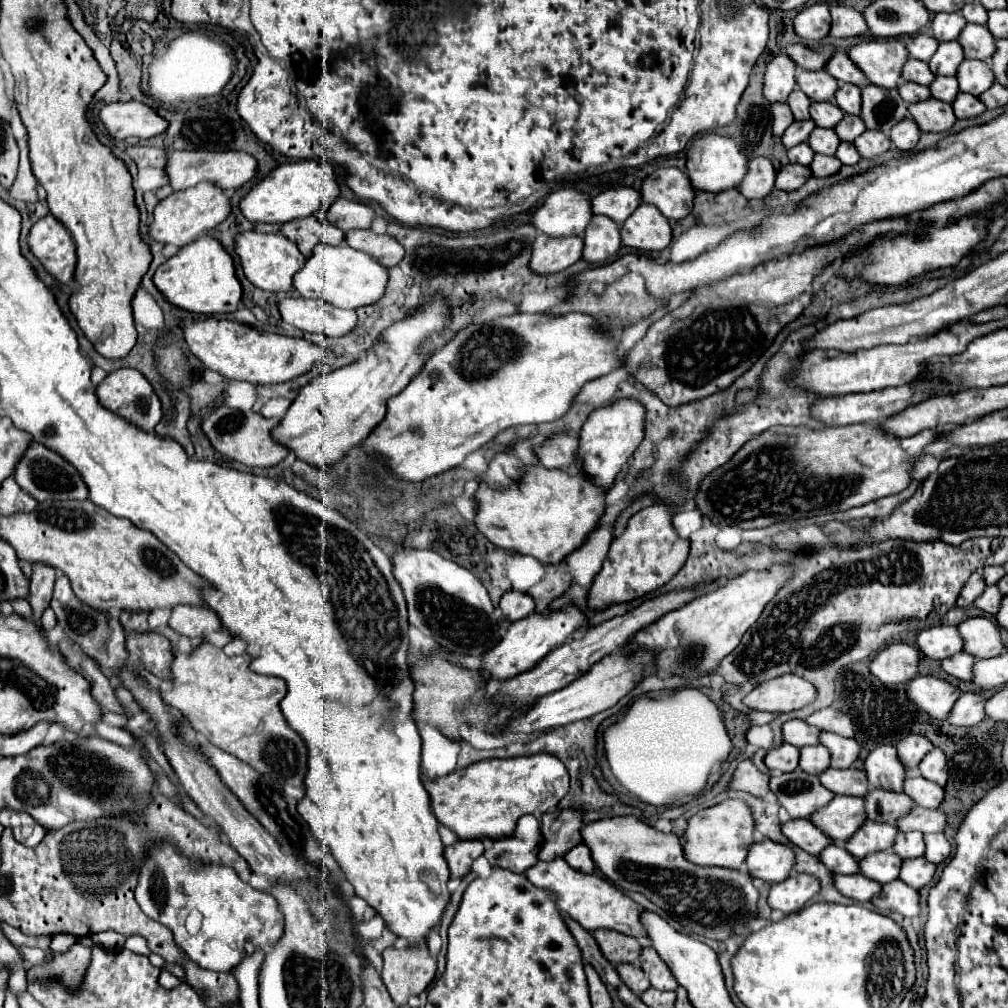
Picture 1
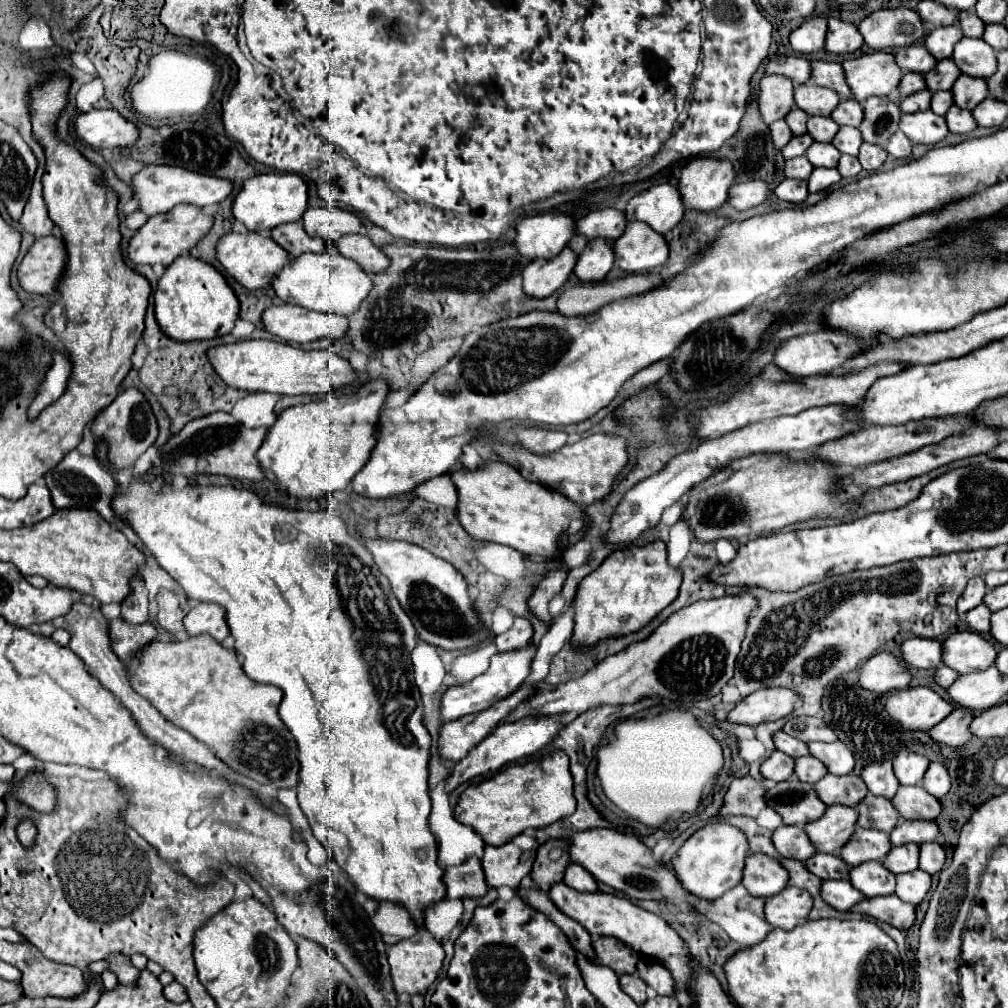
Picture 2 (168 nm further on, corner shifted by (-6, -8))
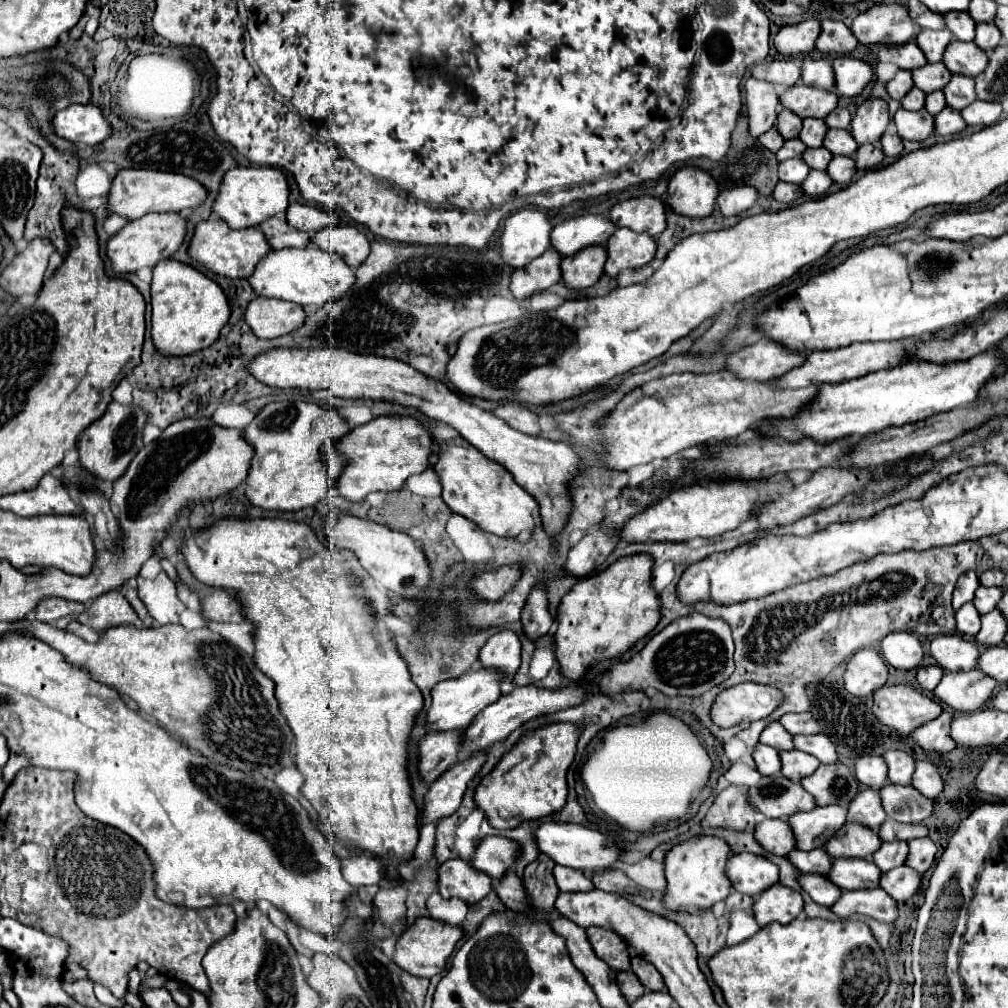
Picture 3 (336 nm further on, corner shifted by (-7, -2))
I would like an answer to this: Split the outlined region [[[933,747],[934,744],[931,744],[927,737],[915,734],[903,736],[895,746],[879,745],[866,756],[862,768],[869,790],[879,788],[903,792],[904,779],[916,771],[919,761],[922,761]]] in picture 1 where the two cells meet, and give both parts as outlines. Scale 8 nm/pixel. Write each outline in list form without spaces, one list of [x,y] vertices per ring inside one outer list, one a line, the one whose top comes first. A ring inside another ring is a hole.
[[[915,734],[903,736],[900,742],[895,745],[898,760],[901,761],[903,768],[906,768],[909,774],[916,771],[919,761],[922,761],[933,747],[935,747],[934,744],[931,744],[927,737]]]
[[[879,745],[871,751],[864,760],[862,770],[866,774],[869,790],[879,788],[903,792],[903,781],[909,774],[898,760],[895,746],[892,745]]]

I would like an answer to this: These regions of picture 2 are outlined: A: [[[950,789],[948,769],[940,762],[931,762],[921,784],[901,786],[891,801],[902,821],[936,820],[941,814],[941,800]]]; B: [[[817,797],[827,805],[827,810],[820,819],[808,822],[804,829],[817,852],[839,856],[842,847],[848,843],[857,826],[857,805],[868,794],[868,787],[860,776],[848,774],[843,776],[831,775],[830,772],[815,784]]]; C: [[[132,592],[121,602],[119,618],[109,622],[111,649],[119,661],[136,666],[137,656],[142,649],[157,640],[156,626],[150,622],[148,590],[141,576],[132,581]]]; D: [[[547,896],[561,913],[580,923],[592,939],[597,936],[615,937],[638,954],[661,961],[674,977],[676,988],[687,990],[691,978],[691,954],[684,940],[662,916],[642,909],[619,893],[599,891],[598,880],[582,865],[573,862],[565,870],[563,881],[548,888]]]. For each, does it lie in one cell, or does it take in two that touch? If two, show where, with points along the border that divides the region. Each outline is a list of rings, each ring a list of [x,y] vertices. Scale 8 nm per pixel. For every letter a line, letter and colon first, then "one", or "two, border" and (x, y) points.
A: two, border (920, 784), (930, 793), (940, 800)
B: two, border (827, 806), (839, 803), (856, 807)
C: two, border (119, 618), (121, 617), (129, 624), (149, 622)
D: two, border (562, 882), (577, 891), (598, 890)

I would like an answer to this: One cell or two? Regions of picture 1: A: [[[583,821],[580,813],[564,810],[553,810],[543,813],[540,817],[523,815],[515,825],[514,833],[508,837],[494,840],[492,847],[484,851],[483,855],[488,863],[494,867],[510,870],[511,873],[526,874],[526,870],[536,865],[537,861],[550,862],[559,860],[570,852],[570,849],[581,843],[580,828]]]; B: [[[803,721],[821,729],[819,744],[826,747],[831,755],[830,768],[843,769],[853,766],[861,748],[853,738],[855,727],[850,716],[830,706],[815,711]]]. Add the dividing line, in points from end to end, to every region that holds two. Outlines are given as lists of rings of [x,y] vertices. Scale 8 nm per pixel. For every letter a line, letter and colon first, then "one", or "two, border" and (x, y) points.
A: two, border (540, 817), (538, 822), (541, 832), (541, 846), (537, 852), (538, 860)
B: two, border (821, 731), (826, 730), (852, 738)

